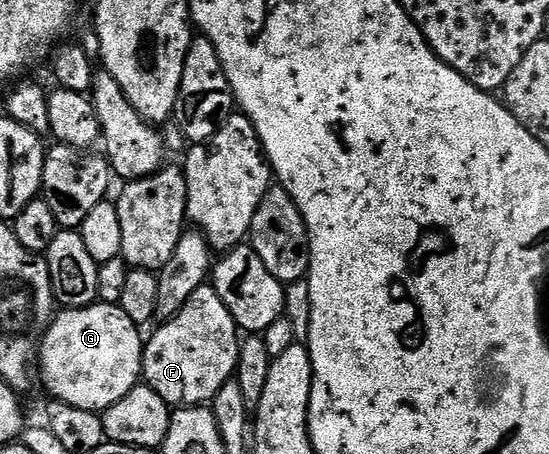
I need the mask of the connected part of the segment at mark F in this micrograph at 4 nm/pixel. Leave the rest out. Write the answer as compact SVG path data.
M205 285L194 289L194 293L190 293L190 297L186 301L186 305L182 305L182 309L178 309L178 313L173 319L165 319L159 324L160 328L151 336L147 336L144 345L144 370L142 372L143 382L150 388L154 389L154 393L158 393L158 397L162 397L162 401L166 401L173 408L182 407L198 407L201 405L211 404L213 397L218 393L218 389L222 389L222 385L228 383L236 374L236 366L238 365L238 353L240 352L241 332L238 330L234 317L230 317L230 309L226 309L226 305L222 305L222 297L218 297L218 293L211 285Z

